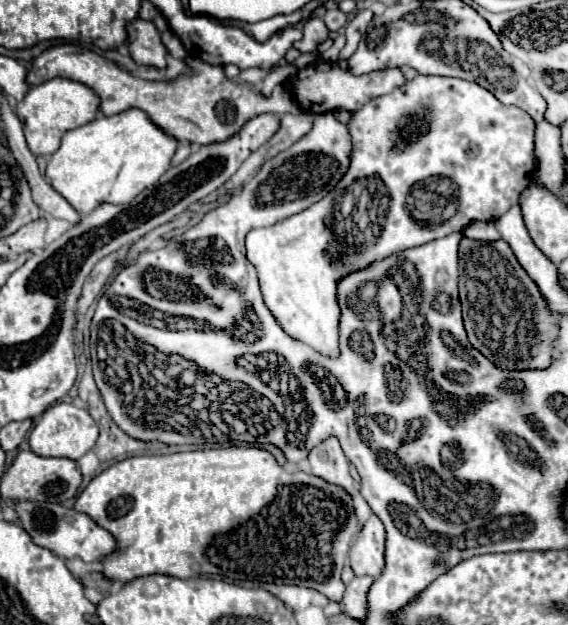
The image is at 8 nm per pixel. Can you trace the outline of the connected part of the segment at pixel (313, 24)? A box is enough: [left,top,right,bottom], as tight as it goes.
[293,17,329,53]

